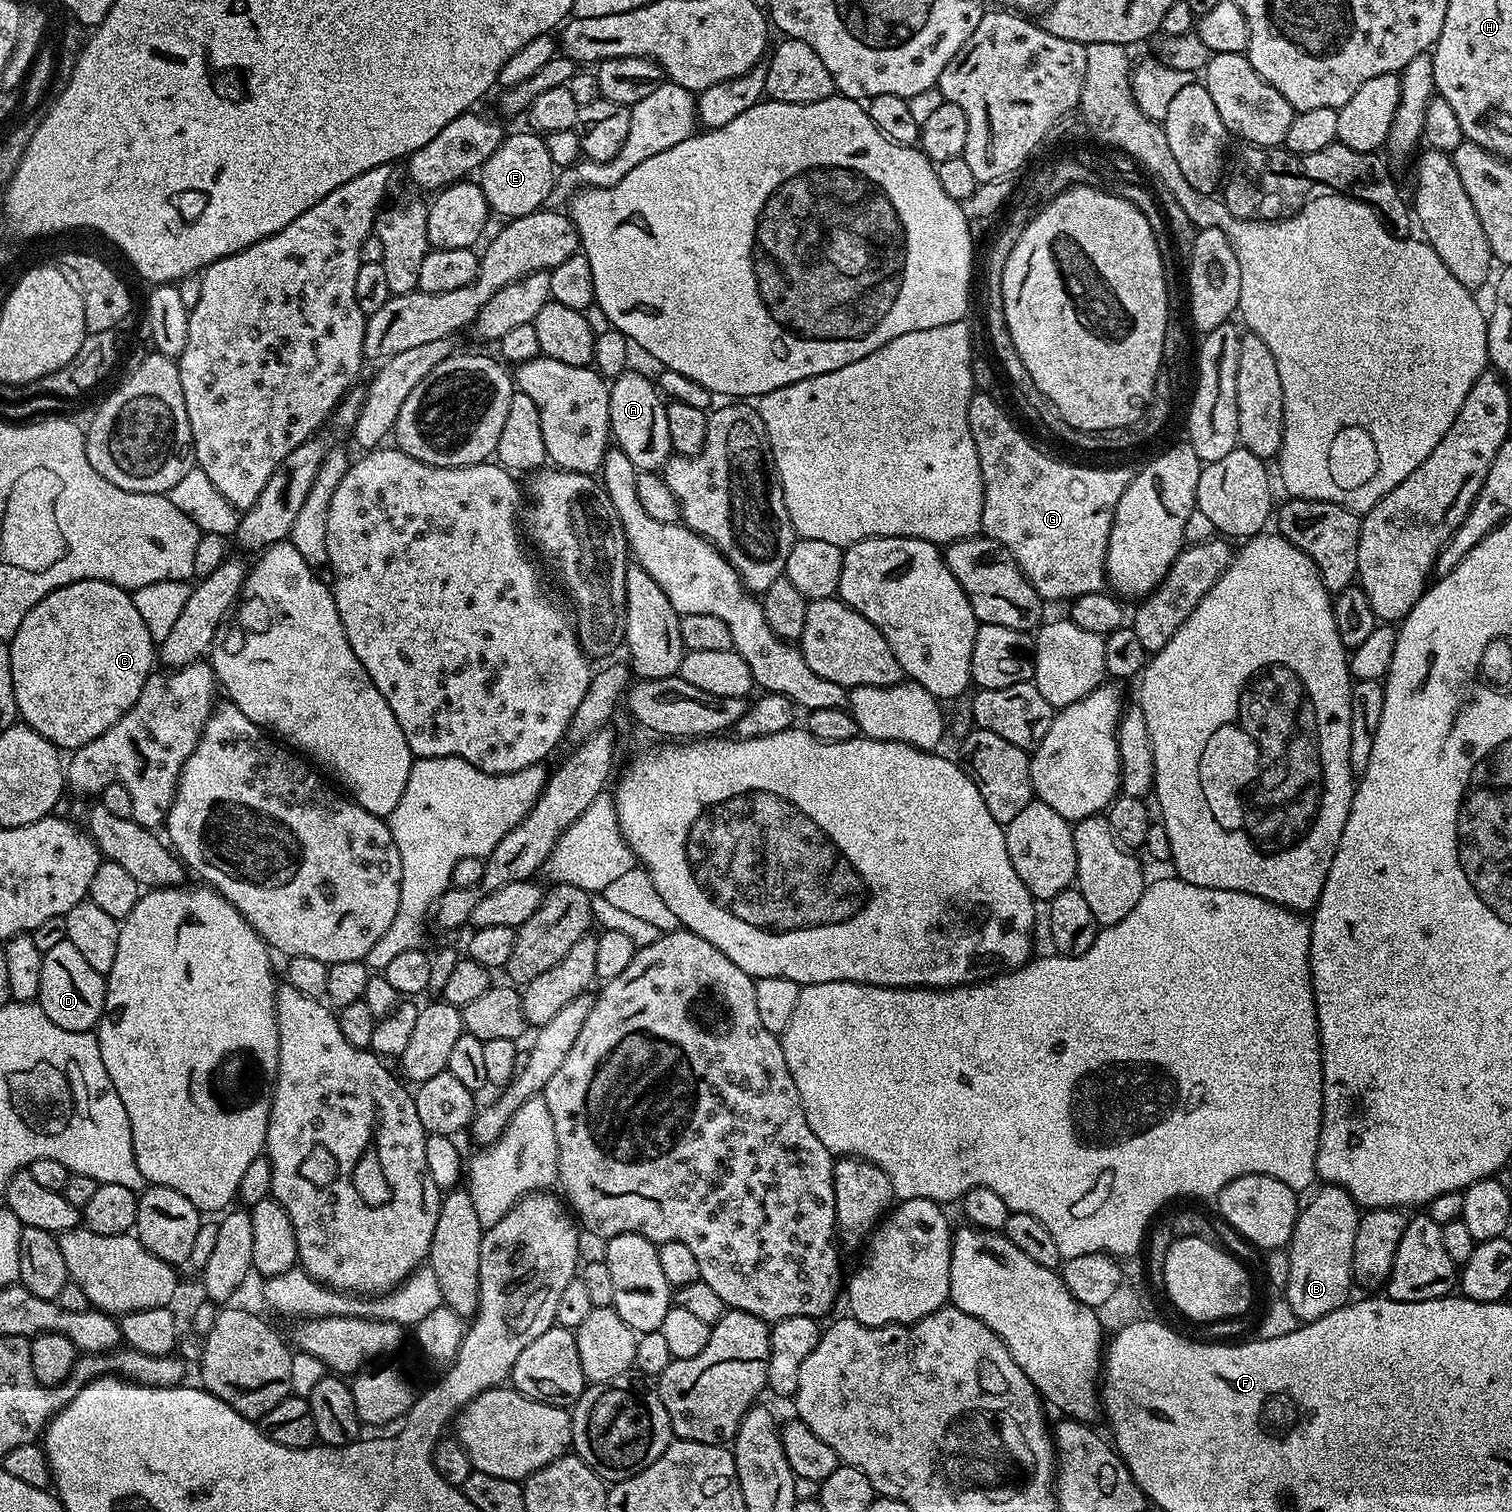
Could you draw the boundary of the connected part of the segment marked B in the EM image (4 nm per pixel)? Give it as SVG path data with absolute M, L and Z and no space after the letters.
M1321 1183L1312 1194L1308 1205L1299 1209L1296 1218L1290 1247L1287 1249L1290 1274L1288 1284L1282 1290L1290 1302L1290 1310L1298 1314L1301 1322L1317 1320L1330 1314L1330 1310L1338 1310L1343 1304L1349 1303L1348 1291L1354 1288L1354 1234L1362 1215L1353 1196L1336 1184Z

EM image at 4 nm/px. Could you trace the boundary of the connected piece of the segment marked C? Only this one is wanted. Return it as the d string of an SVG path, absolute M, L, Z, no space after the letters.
M79 580L46 594L22 618L8 653L19 719L61 750L84 747L110 730L138 702L142 686L154 671L154 643L131 595L101 580Z

